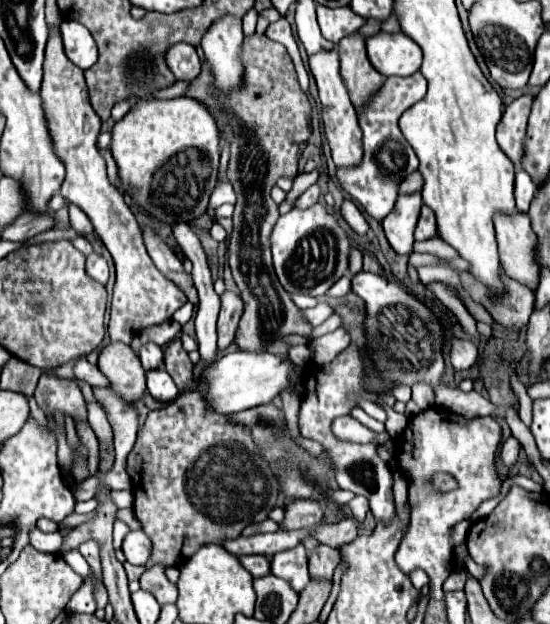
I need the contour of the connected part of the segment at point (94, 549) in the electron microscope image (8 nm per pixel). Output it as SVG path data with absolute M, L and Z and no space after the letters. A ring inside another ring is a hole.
M86 541L78 547L78 551L84 555L84 559L88 561L88 565L94 569L96 575L100 575L102 579L102 567L100 567L100 549L98 549L98 543L94 541Z

